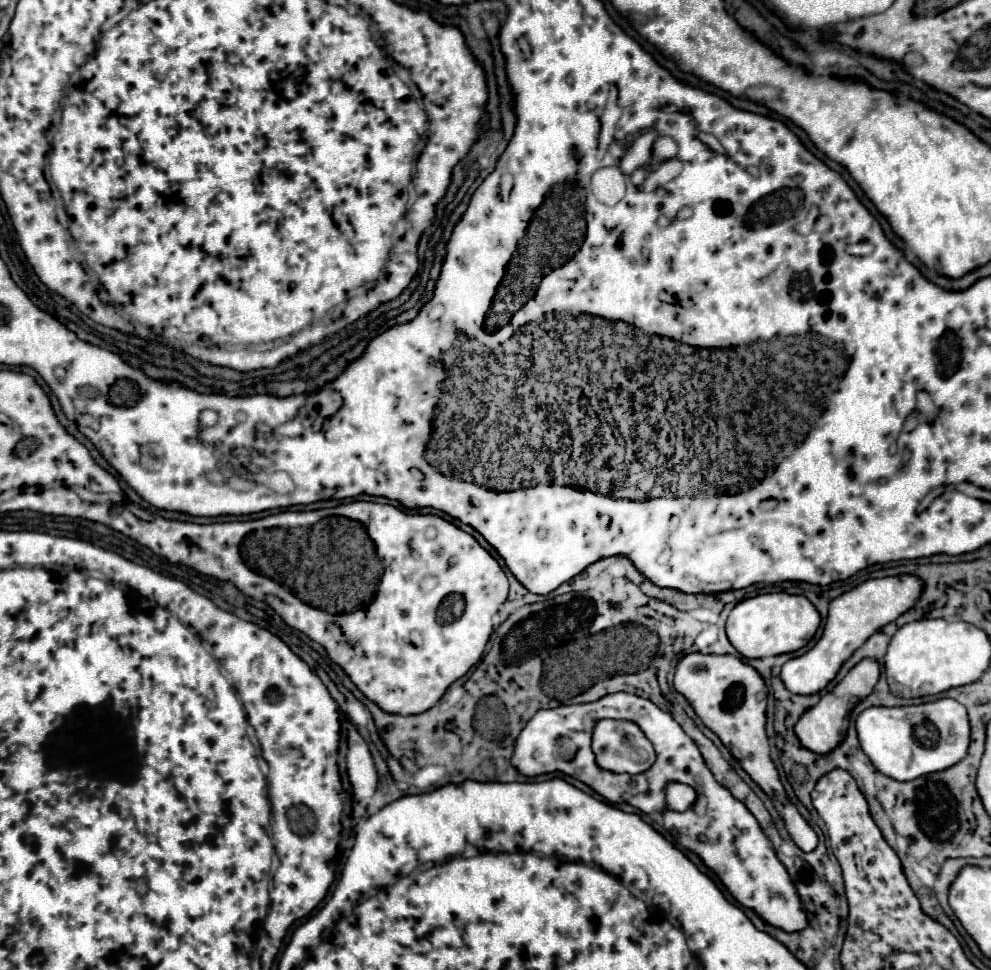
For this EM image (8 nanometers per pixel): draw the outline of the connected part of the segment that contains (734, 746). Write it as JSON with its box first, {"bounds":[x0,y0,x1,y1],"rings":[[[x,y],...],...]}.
{"bounds":[674,653,818,851],"rings":[[[688,653],[676,667],[674,689],[688,699],[688,703],[694,707],[702,723],[720,737],[720,741],[740,761],[742,769],[752,777],[752,781],[772,799],[794,843],[802,851],[812,851],[818,843],[818,837],[812,831],[812,827],[804,821],[804,817],[798,813],[798,809],[788,801],[778,771],[770,759],[770,745],[764,729],[768,689],[760,673],[754,667],[742,663],[734,655]]]}

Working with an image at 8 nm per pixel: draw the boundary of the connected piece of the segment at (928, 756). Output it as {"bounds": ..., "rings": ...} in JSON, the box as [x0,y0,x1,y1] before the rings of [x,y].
{"bounds":[856,699,970,781],"rings":[[[938,699],[916,707],[870,707],[858,715],[856,731],[872,765],[896,781],[912,781],[956,765],[966,757],[970,743],[966,707],[954,699]]]}

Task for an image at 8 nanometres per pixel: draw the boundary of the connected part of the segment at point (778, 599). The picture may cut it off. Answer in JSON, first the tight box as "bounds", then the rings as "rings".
{"bounds":[726,593,820,657],"rings":[[[766,593],[740,601],[728,615],[726,635],[736,651],[746,657],[772,657],[780,653],[792,653],[802,649],[818,631],[820,613],[804,595]]]}

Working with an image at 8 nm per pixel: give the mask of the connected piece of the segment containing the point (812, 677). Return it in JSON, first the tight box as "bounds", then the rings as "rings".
{"bounds":[782,575,922,695],"rings":[[[912,575],[868,579],[858,587],[842,593],[830,601],[830,611],[826,617],[824,633],[820,641],[802,657],[794,657],[782,665],[782,683],[790,693],[814,695],[822,691],[838,673],[842,663],[880,627],[888,625],[902,613],[906,613],[918,601],[922,591],[922,581]]]}

